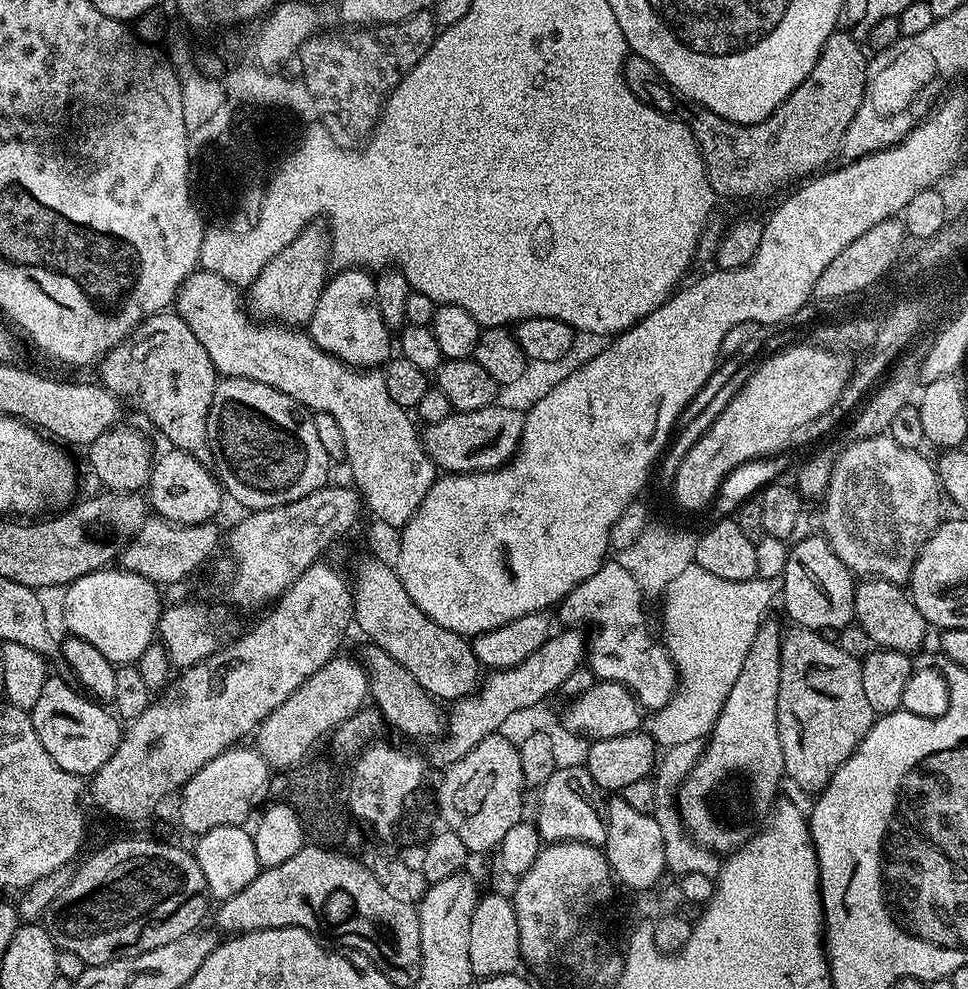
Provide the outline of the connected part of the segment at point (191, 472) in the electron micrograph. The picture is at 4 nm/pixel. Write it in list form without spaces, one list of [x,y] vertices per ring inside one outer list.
[[[172,448],[152,465],[146,485],[146,499],[151,511],[172,524],[207,524],[220,508],[222,485],[209,465],[190,454]]]

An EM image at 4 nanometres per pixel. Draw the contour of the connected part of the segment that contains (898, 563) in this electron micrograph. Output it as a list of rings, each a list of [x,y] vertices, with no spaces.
[[[886,434],[865,436],[853,441],[840,457],[835,457],[832,465],[832,477],[822,500],[823,535],[834,554],[838,554],[849,572],[857,577],[869,576],[901,586],[907,585],[911,581],[914,562],[920,557],[922,546],[942,523],[940,478],[936,474],[933,461],[927,460],[923,451],[906,450],[906,446],[898,446],[898,442],[894,442],[894,438]]]

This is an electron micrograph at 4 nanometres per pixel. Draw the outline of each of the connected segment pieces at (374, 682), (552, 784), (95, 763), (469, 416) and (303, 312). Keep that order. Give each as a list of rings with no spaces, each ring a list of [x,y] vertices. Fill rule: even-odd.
[[[369,643],[358,653],[362,661],[364,671],[368,673],[370,681],[370,700],[376,703],[379,715],[385,721],[388,720],[400,732],[408,736],[432,736],[436,738],[445,731],[446,712],[438,703],[436,697],[431,696],[418,682],[414,682],[414,674],[402,666],[402,662],[394,662],[386,650],[382,650],[377,644]],[[388,719],[388,720],[387,720]],[[440,732],[440,733],[439,733]]]
[[[557,767],[554,774],[539,789],[540,805],[536,808],[534,827],[541,841],[560,844],[563,840],[602,846],[606,842],[606,796],[590,778],[588,769]]]
[[[55,674],[48,676],[30,715],[38,742],[46,746],[46,754],[50,754],[62,770],[81,778],[91,778],[103,764],[110,762],[122,735],[122,724],[109,709],[108,713],[104,708],[107,707],[103,703],[81,694]]]
[[[497,402],[482,410],[458,412],[453,410],[442,422],[434,422],[423,429],[424,449],[437,469],[448,474],[457,472],[489,472],[508,463],[516,454],[524,429],[523,411],[503,408]]]
[[[309,226],[299,232],[266,266],[262,266],[262,274],[254,278],[246,288],[246,307],[255,319],[261,322],[275,322],[289,326],[307,326],[314,314],[314,306],[318,306],[318,298],[322,298],[322,290],[328,283],[330,275],[330,236],[327,231],[319,232],[316,226]]]

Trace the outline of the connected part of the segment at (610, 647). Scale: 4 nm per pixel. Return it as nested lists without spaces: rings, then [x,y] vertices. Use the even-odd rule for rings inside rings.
[[[605,562],[586,582],[579,584],[565,596],[559,605],[560,616],[568,626],[593,624],[605,632],[604,640],[591,641],[586,656],[587,667],[591,668],[597,681],[609,680],[623,684],[632,691],[641,709],[649,713],[659,712],[678,687],[676,667],[667,648],[659,639],[652,637],[648,620],[644,617],[646,596],[634,578],[617,562]]]

